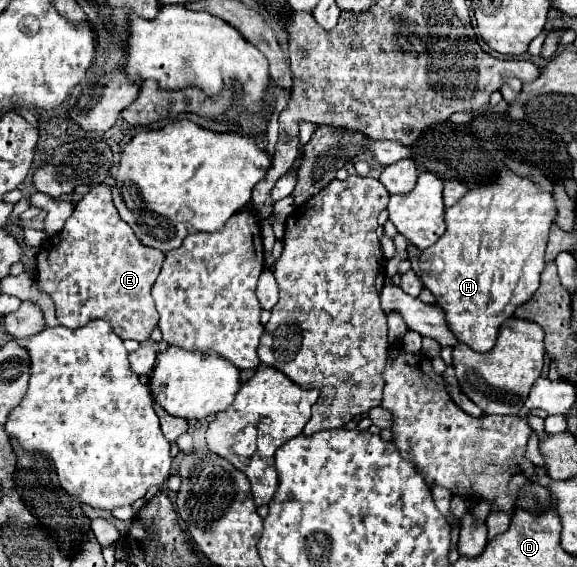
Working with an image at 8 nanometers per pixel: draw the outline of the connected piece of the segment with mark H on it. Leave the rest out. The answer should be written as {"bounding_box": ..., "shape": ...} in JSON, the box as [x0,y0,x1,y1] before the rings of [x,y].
{"bounding_box":[420,170,554,352],"shape":[[[512,170],[500,172],[494,184],[474,188],[458,204],[446,208],[446,232],[436,244],[422,250],[420,278],[424,286],[436,296],[436,304],[444,310],[446,322],[460,342],[468,344],[476,352],[488,352],[496,342],[500,324],[514,314],[516,306],[524,304],[534,294],[534,290],[538,290],[540,274],[544,270],[548,230],[554,218],[554,198],[540,190],[532,180],[522,178]]]}

